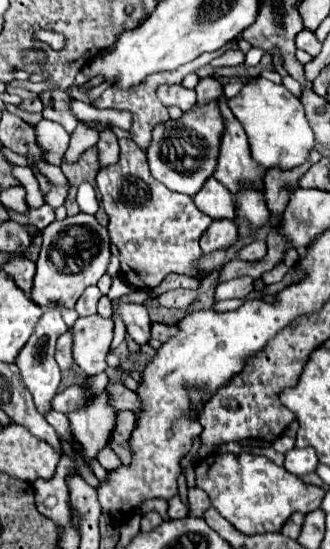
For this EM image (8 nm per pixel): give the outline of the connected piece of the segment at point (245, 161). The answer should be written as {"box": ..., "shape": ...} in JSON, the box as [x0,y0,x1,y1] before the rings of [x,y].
{"box":[214,99,264,195],"shape":[[[220,99],[220,111],[226,123],[226,131],[222,133],[222,145],[218,155],[218,167],[214,171],[214,179],[218,179],[232,195],[238,191],[252,187],[264,193],[264,167],[254,163],[250,155],[250,145],[244,133],[244,127],[232,115],[226,105],[226,99]]]}

